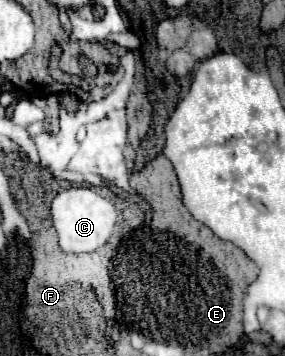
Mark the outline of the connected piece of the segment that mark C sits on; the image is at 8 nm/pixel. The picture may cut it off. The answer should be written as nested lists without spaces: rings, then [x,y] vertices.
[[[93,185],[68,188],[68,190],[60,192],[52,200],[52,216],[54,216],[54,226],[56,226],[58,238],[60,238],[60,248],[64,252],[72,252],[72,254],[92,252],[96,248],[113,246],[114,242],[120,243],[134,229],[140,227],[145,218],[137,204],[119,198],[106,186]]]

